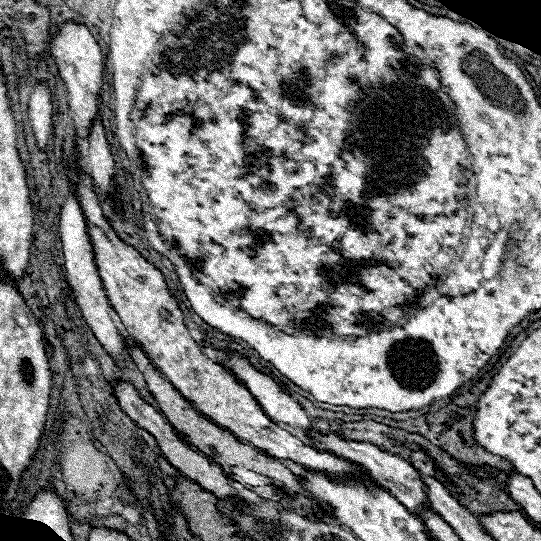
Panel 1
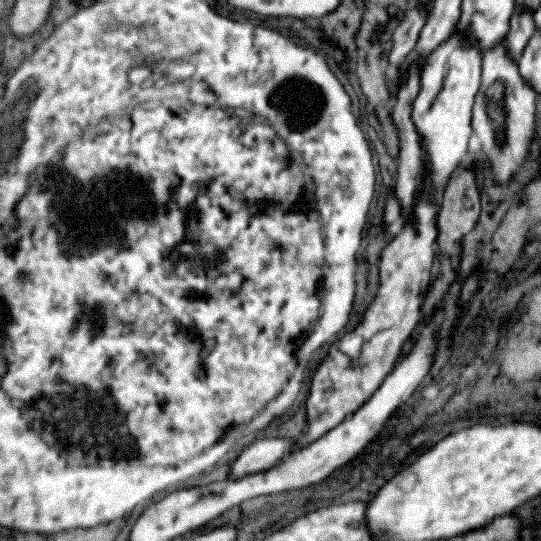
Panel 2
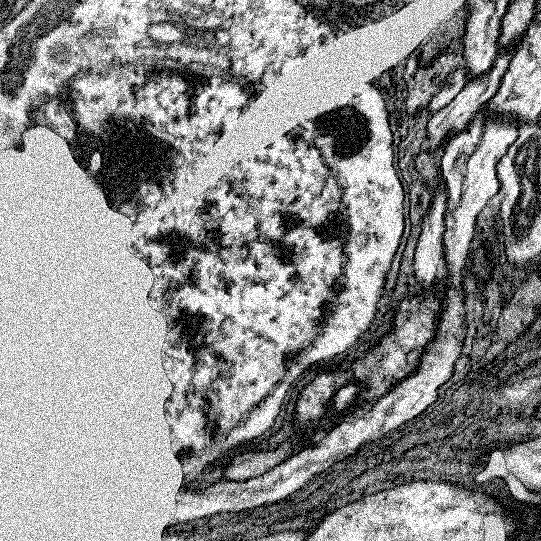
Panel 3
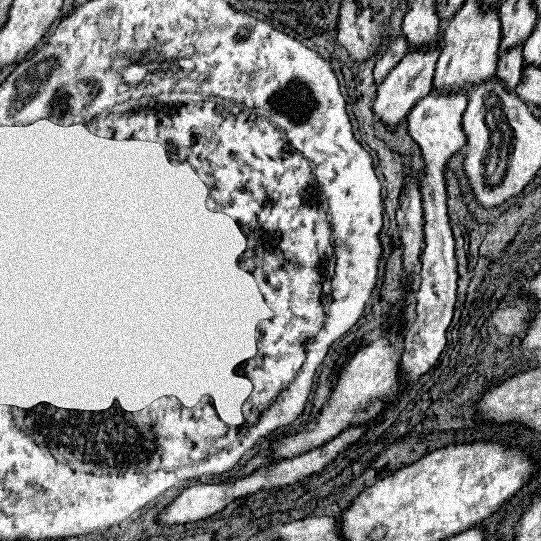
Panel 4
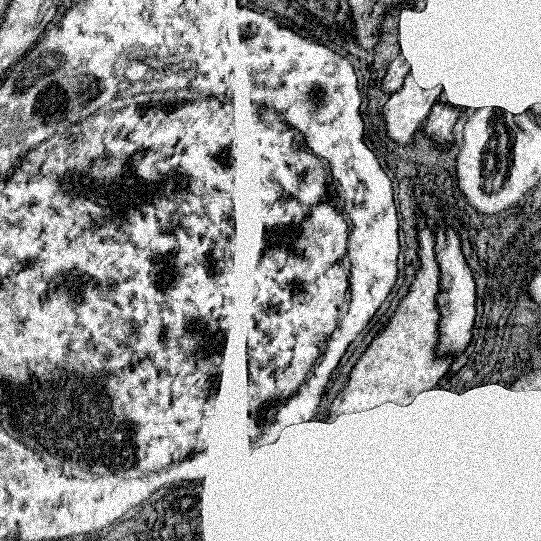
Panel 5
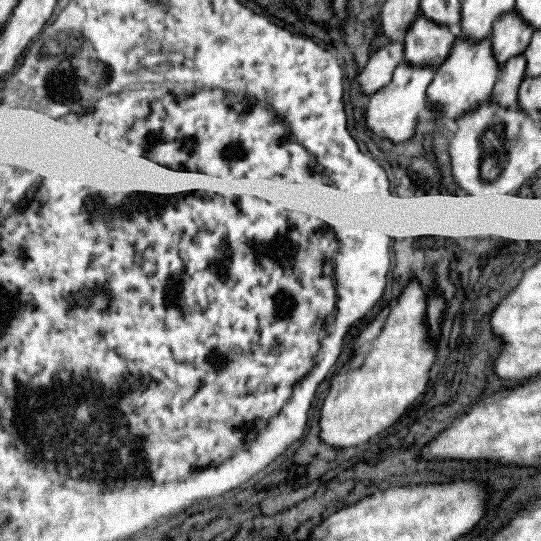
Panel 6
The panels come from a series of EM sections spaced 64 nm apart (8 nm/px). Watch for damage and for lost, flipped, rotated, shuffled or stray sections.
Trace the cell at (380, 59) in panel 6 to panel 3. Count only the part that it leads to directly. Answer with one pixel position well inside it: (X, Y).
(457, 81)

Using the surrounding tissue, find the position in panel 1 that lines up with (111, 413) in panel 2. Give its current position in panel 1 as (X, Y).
(204, 67)

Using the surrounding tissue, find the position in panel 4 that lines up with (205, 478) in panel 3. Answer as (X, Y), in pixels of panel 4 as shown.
(231, 468)

